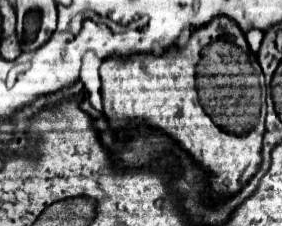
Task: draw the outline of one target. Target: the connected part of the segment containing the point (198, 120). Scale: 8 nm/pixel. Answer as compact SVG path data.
M216 16L206 28L198 28L192 32L186 46L170 48L162 56L150 54L134 54L134 56L110 56L110 60L102 60L100 78L102 78L102 102L104 114L110 120L114 130L124 128L122 124L150 124L170 134L180 142L184 150L188 150L198 164L202 164L212 174L212 164L226 164L236 174L254 174L260 166L260 150L262 150L262 134L264 126L258 124L250 132L238 136L222 130L212 122L212 118L202 110L196 94L196 62L200 50L214 38L232 36L234 42L248 52L248 42L244 32L230 20L228 16Z

